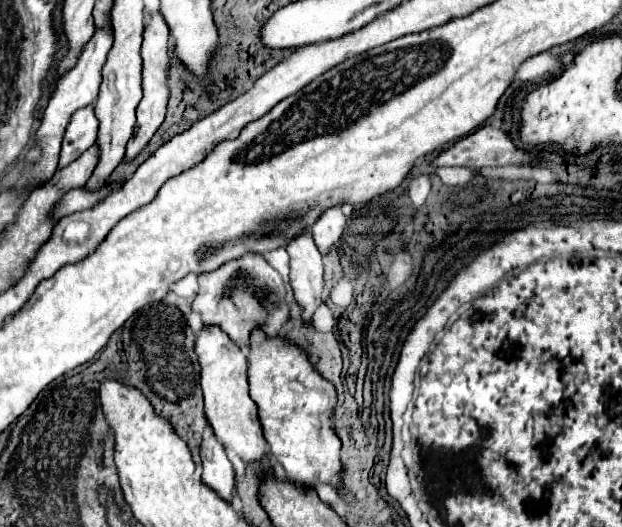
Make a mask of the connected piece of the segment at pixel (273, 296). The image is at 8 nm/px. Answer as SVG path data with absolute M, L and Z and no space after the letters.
M260 254L242 256L240 260L232 260L232 262L224 264L224 266L220 266L216 272L200 274L198 282L200 282L200 292L198 292L198 296L196 296L194 304L192 304L192 310L202 316L204 326L218 326L218 328L222 328L242 348L250 346L250 334L254 332L254 328L260 328L268 338L276 338L280 334L282 326L290 318L290 304L286 300L286 296L288 296L288 282Z

